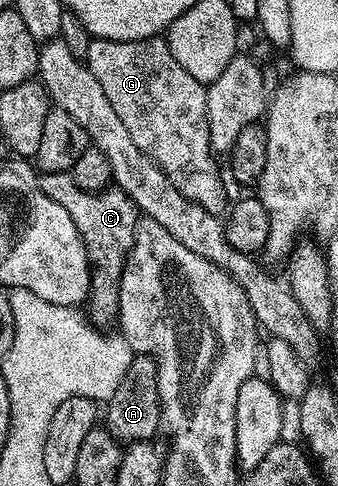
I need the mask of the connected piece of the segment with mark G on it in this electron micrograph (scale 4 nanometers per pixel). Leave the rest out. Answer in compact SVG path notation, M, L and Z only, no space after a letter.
M163 36L147 37L137 41L107 41L97 37L89 43L86 64L88 70L98 79L98 83L102 83L102 91L106 95L110 107L114 107L118 119L122 119L122 127L126 127L126 131L130 131L130 139L134 139L134 143L138 143L138 147L142 147L142 151L146 155L150 155L150 159L164 172L166 179L170 179L170 183L174 183L174 187L178 187L178 191L182 191L182 195L186 199L198 203L206 211L217 215L223 214L226 209L226 201L224 205L224 181L220 178L220 169L216 166L217 158L210 147L210 131L208 130L208 120L206 119L206 95L208 90L205 82L194 79L194 75L190 75L190 71L186 71L186 67L182 67L182 63L178 63L178 59L174 59L174 55L170 55L170 47L167 40Z

